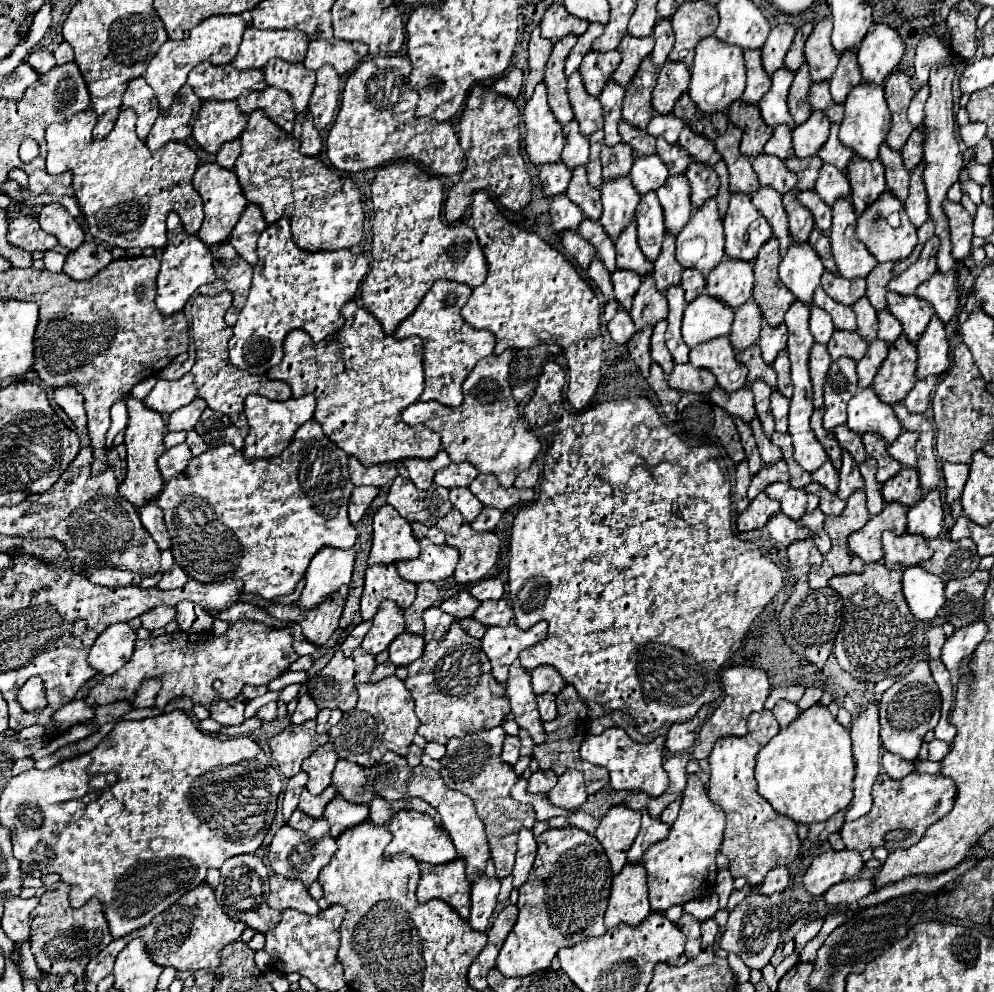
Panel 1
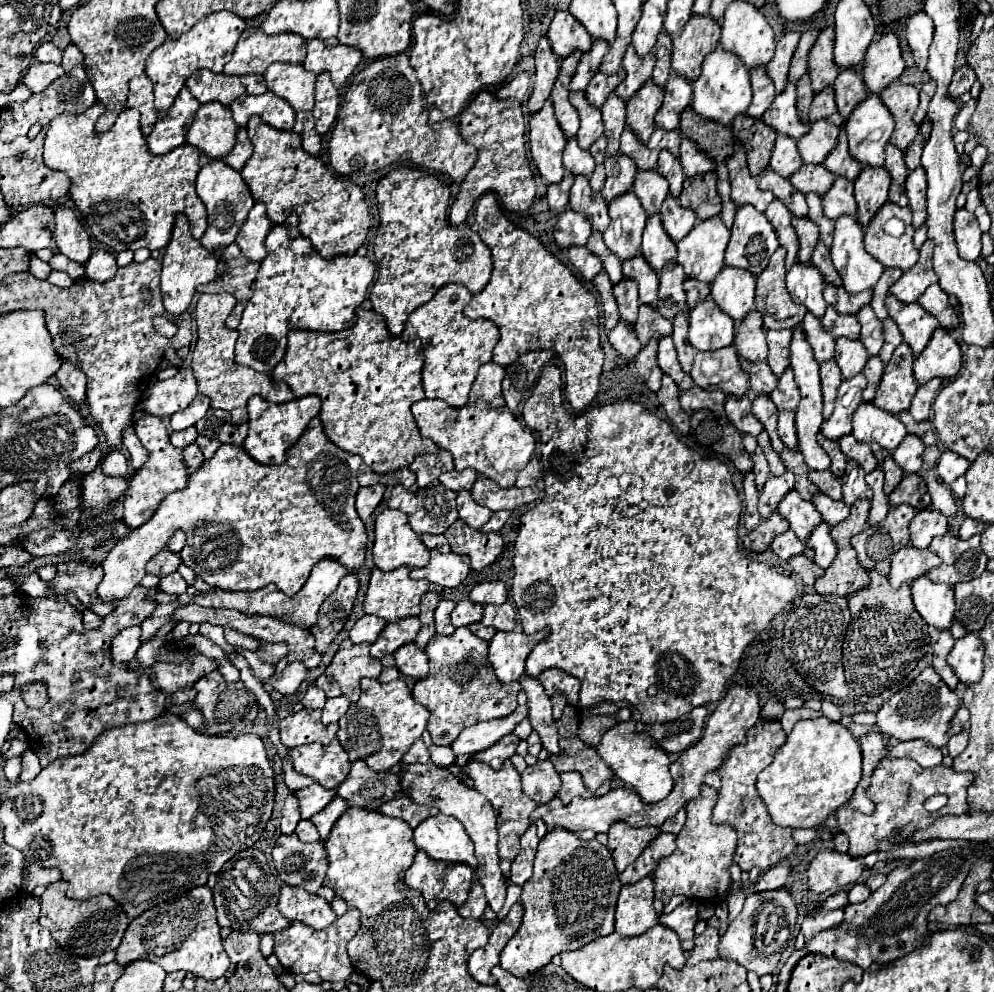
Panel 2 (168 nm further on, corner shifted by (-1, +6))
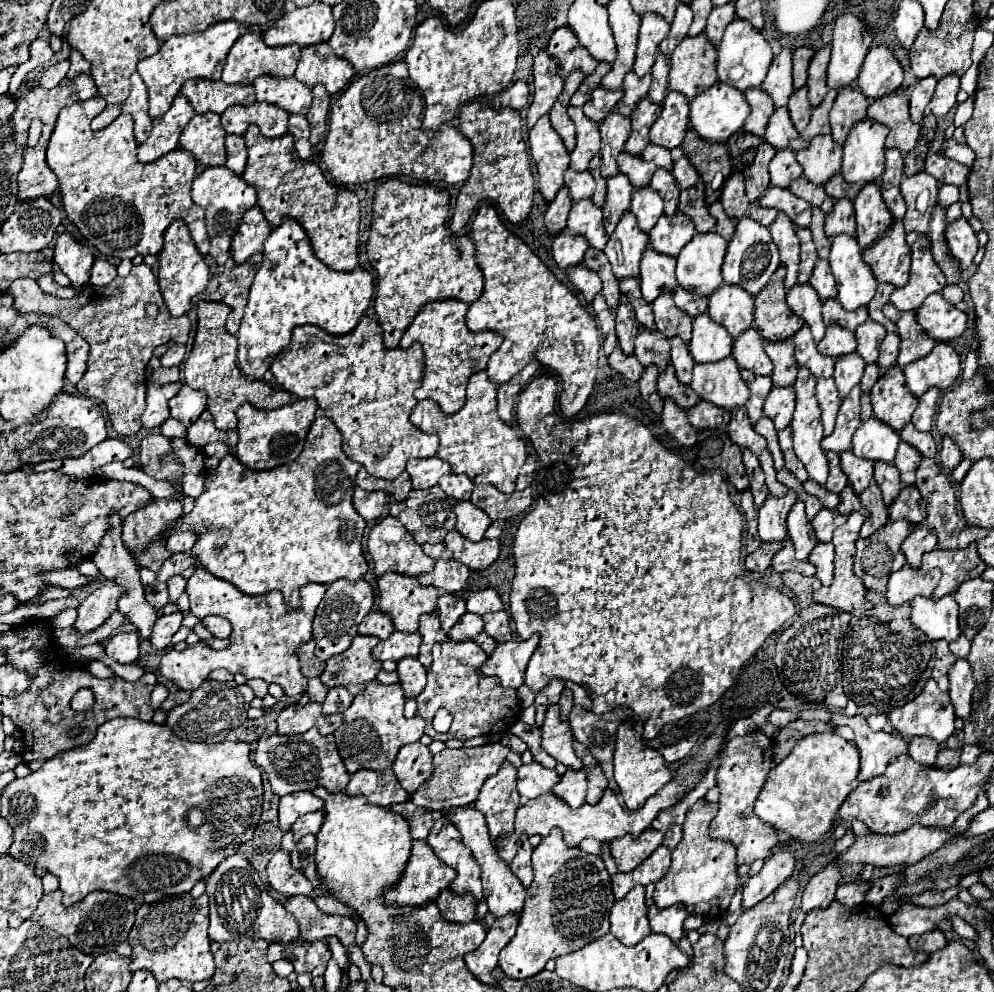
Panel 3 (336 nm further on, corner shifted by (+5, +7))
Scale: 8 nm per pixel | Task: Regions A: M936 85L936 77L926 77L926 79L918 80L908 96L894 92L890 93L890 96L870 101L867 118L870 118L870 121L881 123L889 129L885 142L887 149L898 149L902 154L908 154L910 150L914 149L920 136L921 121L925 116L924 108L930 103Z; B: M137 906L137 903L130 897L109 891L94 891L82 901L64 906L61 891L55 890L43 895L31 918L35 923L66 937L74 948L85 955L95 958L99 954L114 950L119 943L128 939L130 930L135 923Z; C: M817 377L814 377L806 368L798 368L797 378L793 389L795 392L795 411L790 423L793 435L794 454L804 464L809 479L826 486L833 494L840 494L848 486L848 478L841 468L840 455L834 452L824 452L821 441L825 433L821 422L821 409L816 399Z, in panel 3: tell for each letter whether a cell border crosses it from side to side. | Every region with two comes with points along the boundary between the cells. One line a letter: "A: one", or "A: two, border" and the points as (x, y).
A: two, border (908, 96), (909, 116), (914, 122), (920, 124)
B: one
C: two, border (826, 452), (828, 474), (825, 485)

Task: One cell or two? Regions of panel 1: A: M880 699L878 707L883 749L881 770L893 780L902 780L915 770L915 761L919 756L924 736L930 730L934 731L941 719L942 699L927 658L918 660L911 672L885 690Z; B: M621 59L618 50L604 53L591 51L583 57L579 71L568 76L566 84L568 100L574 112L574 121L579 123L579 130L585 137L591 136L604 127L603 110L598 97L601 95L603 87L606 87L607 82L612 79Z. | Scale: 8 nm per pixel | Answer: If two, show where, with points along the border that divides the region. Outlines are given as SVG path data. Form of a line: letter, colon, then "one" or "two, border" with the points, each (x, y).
A: two, border (883, 750), (901, 755), (905, 759), (915, 760)
B: two, border (579, 71), (578, 74), (582, 80), (583, 87), (597, 97)

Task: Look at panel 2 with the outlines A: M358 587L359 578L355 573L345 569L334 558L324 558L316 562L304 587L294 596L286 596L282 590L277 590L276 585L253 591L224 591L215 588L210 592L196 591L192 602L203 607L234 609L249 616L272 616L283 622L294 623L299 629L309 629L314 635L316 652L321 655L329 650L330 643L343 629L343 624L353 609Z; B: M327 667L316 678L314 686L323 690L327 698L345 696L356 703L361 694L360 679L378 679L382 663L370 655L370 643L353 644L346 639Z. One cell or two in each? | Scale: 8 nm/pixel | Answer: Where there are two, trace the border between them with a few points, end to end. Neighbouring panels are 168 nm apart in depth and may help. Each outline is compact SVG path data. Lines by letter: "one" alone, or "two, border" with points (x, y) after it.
A: two, border (350, 572), (319, 606), (317, 623), (309, 629)
B: one

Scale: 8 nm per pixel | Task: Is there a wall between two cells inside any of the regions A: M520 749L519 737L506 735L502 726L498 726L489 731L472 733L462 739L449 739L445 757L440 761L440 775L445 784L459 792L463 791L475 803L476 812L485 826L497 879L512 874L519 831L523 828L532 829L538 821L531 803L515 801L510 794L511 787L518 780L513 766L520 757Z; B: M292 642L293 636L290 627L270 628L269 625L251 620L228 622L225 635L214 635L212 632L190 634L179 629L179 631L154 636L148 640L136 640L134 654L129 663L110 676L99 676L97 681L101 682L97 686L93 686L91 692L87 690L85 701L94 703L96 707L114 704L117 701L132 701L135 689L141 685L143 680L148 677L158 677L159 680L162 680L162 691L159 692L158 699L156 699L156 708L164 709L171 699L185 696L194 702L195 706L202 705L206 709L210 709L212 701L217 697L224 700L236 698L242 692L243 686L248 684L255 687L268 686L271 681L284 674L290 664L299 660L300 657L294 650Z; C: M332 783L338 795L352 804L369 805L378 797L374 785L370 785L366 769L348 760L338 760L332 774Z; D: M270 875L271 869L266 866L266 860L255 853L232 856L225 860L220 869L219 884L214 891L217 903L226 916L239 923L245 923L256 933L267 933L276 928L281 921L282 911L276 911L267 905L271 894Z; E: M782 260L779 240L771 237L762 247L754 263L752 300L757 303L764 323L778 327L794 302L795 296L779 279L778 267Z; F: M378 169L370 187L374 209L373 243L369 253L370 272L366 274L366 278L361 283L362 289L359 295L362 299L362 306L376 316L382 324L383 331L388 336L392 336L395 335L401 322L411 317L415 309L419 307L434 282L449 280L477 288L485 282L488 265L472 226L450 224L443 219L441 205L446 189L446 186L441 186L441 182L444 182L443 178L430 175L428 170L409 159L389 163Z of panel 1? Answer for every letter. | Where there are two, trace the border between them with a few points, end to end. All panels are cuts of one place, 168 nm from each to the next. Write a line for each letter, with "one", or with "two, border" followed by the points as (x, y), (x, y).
A: two, border (505, 734), (501, 745), (500, 759), (512, 766)
B: one
C: one
D: one
E: one
F: one

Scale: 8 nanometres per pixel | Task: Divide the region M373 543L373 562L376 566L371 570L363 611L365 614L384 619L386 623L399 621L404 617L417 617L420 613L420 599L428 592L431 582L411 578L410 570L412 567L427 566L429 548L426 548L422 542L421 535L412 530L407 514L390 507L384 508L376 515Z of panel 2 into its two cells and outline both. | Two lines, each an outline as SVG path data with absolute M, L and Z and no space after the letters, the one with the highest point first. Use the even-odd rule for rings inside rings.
M384 508L376 515L375 539L372 554L374 564L379 570L391 571L400 569L400 566L422 568L429 562L429 548L422 542L421 535L416 534L408 523L408 516L401 510Z
M404 566L391 571L379 570L374 567L371 570L366 600L363 602L365 614L382 618L386 623L399 621L404 617L417 617L417 614L420 613L420 599L424 593L428 592L431 582L425 581L425 579L411 578L410 570L410 567Z

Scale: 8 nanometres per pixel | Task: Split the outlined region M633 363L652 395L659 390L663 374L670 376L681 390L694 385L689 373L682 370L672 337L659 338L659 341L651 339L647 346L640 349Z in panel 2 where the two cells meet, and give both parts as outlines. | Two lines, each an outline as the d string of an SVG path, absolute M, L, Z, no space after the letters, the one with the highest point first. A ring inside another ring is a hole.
M672 337L659 338L657 362L663 372L670 376L681 390L693 387L694 383L689 373L684 373L677 357L677 351Z
M651 339L647 346L640 349L633 359L642 380L646 383L648 392L656 395L661 385L663 372L657 362L658 341Z

